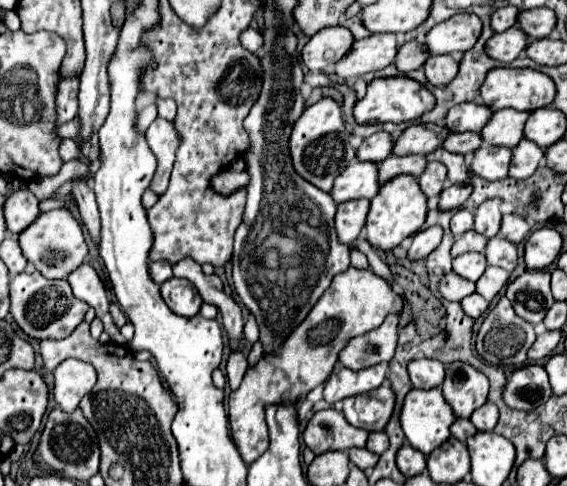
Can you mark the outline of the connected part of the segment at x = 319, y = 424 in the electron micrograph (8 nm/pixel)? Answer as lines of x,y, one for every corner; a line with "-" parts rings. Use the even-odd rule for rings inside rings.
329,407
325,411
317,411
309,419
303,431
303,441
315,455
319,455
325,451
347,451
351,447
365,447
367,435
367,431
351,427
341,411

